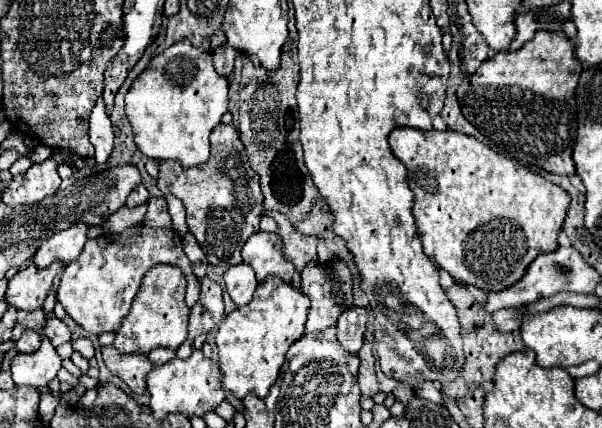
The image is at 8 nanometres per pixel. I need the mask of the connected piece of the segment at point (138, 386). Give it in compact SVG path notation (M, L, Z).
M112 345L102 347L102 359L106 367L118 375L134 393L146 391L146 375L152 369L152 361L148 357L126 357L118 353Z

